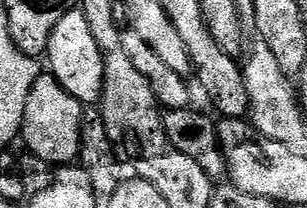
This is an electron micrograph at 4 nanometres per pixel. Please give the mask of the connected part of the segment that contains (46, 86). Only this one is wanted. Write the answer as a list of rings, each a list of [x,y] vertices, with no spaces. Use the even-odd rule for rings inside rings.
[[[39,75],[29,94],[20,133],[21,143],[26,143],[25,151],[42,158],[53,166],[73,165],[79,159],[82,150],[83,115],[83,104],[76,98],[72,98],[72,94],[68,94],[68,90],[60,86],[55,76]]]

